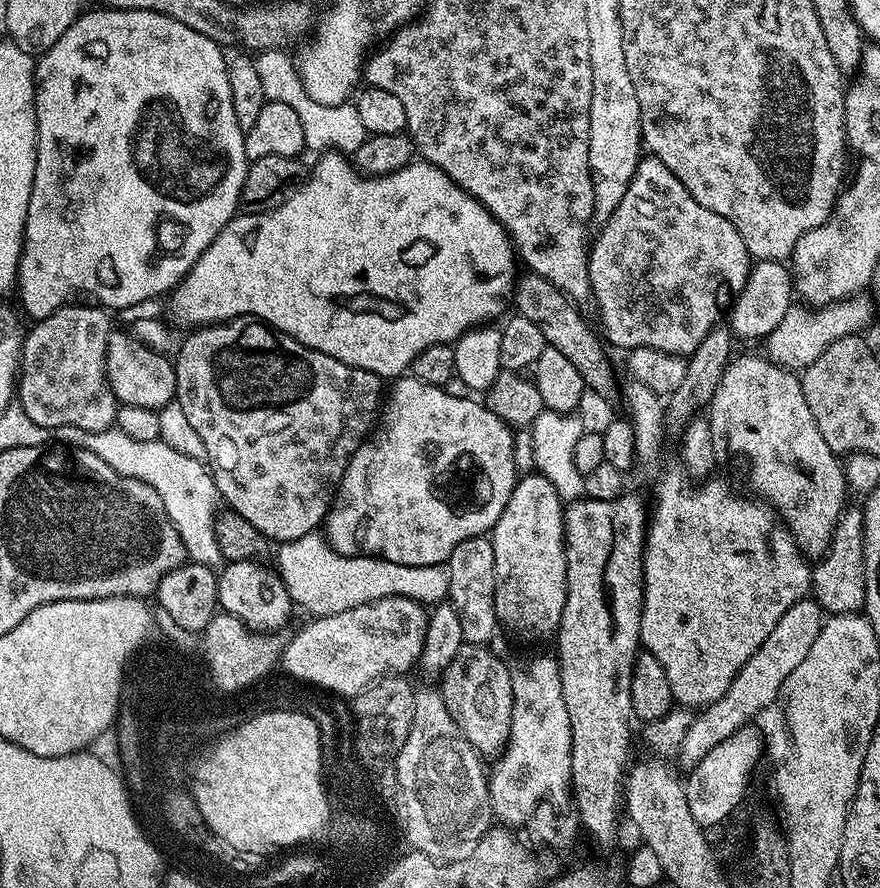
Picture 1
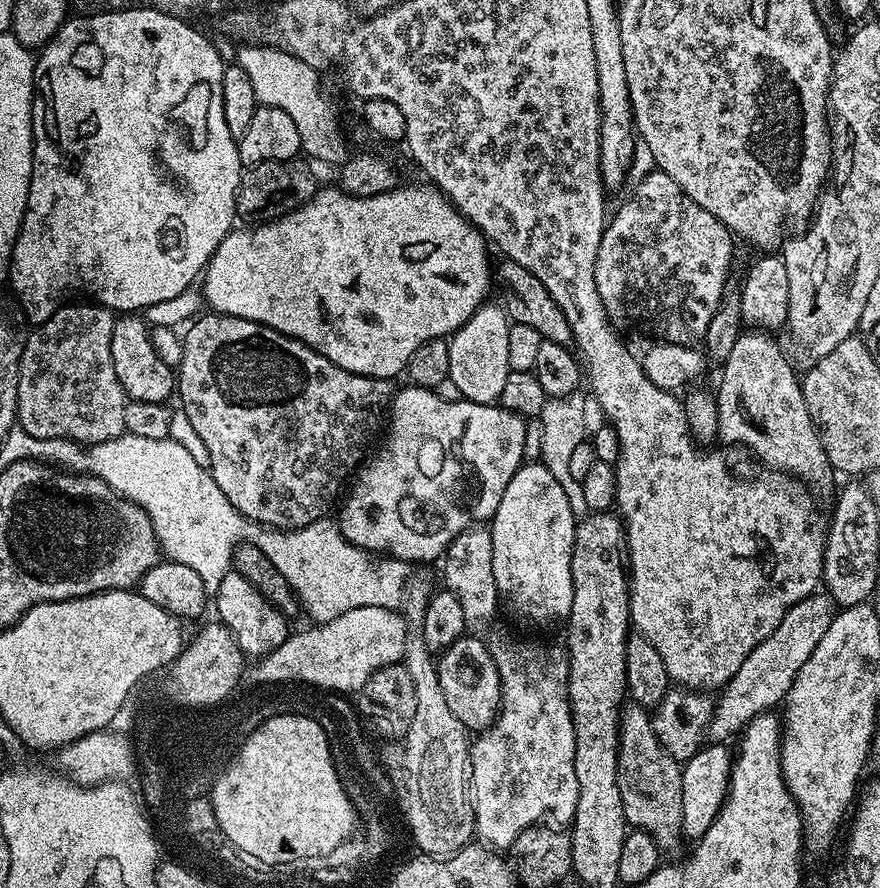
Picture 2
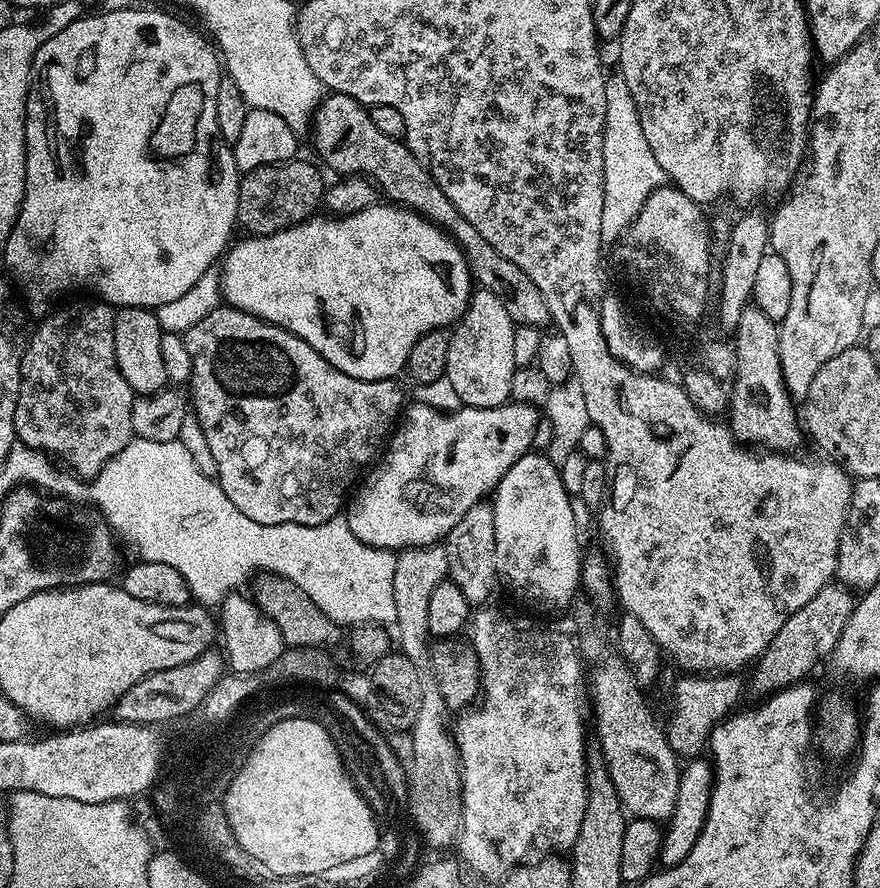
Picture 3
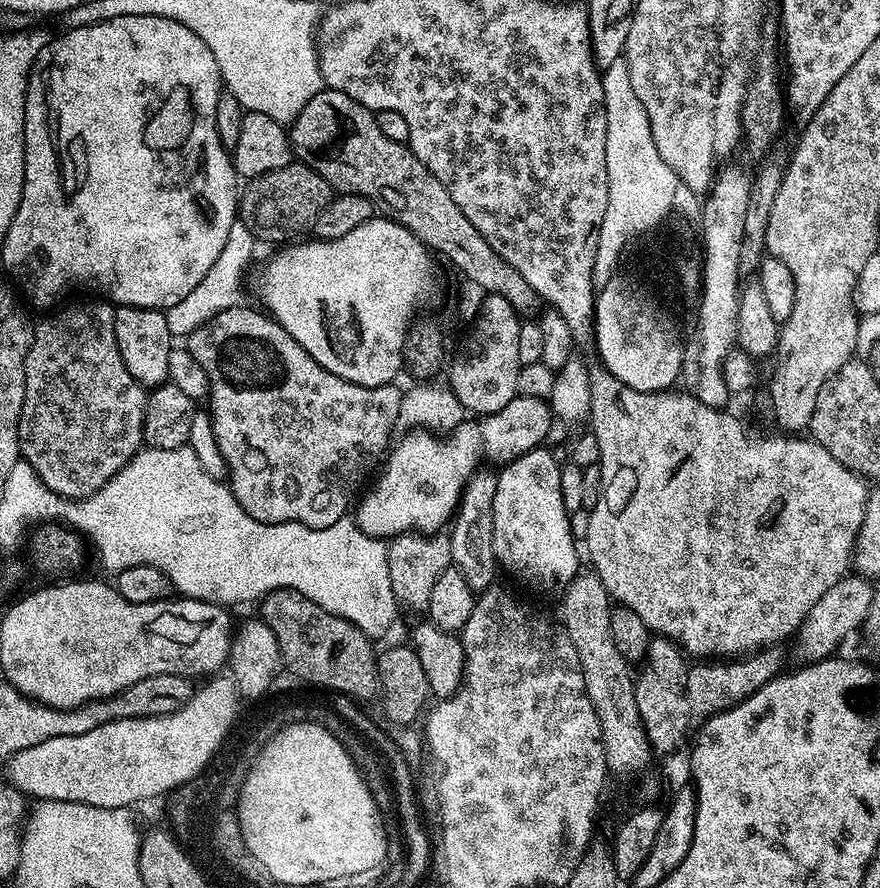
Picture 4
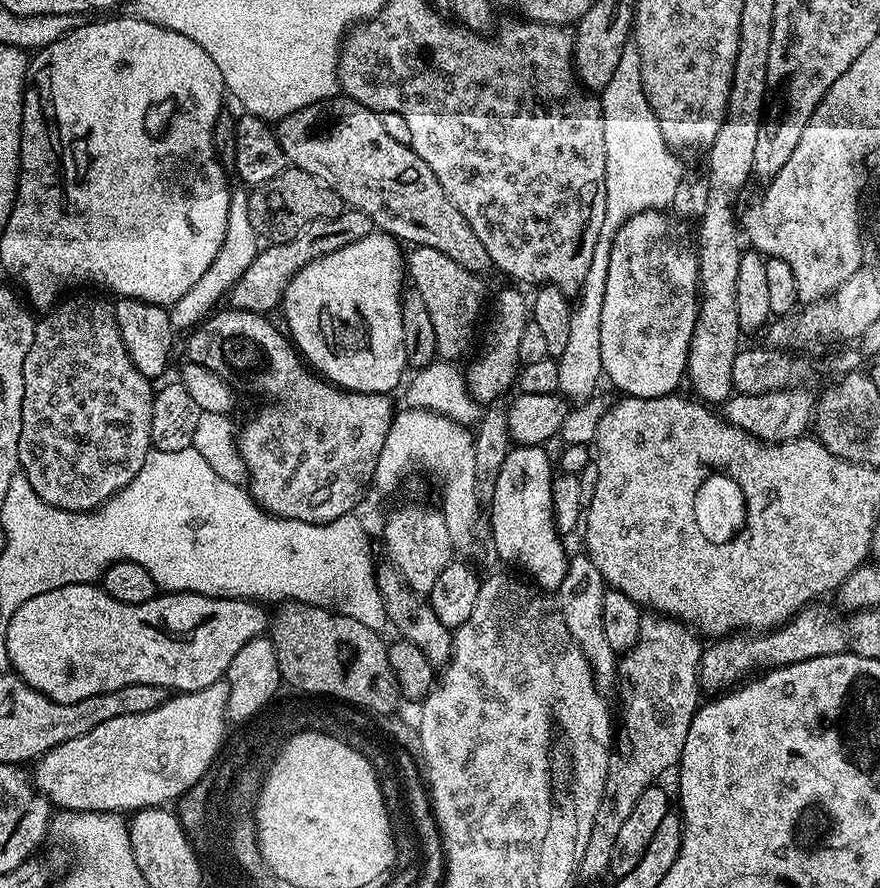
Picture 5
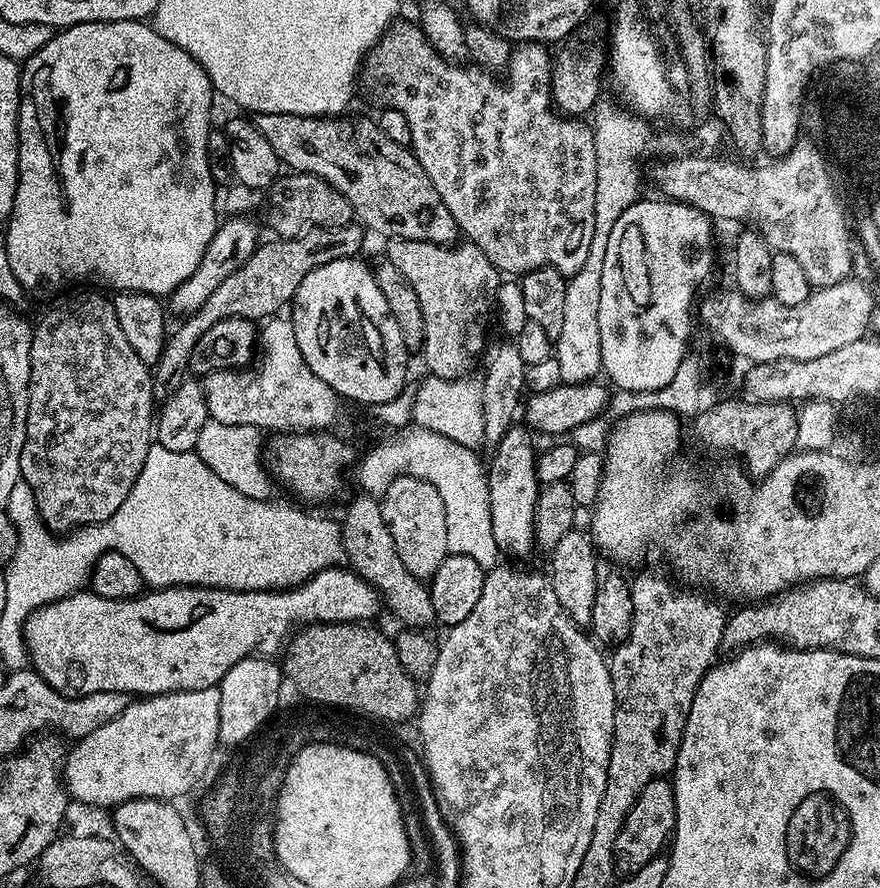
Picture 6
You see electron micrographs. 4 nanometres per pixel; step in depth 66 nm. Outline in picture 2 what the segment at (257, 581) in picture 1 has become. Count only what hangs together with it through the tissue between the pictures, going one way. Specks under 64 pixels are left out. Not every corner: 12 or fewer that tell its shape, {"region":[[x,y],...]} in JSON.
{"region":[[240,572],[214,594],[219,623],[245,657],[290,634],[284,617]]}

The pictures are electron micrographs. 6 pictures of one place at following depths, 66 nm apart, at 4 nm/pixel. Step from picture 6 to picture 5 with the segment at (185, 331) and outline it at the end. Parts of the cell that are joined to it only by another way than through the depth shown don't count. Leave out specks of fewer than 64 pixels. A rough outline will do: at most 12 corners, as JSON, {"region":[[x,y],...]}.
{"region":[[345,210],[293,240],[269,243],[228,293],[231,307],[271,313],[310,262],[374,230]]}

